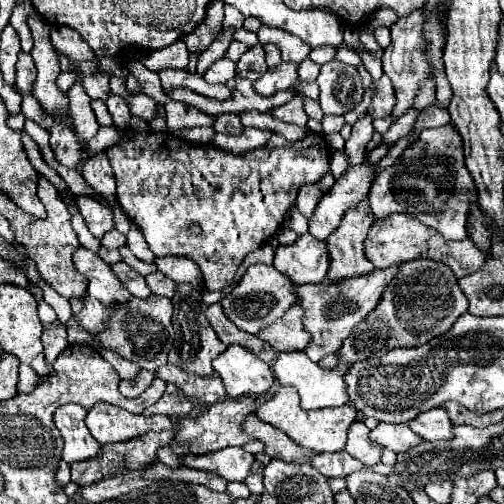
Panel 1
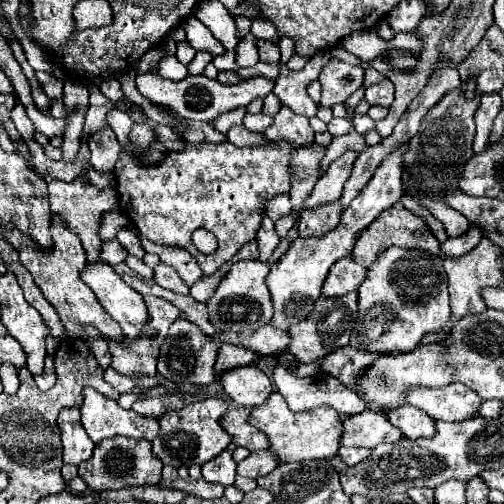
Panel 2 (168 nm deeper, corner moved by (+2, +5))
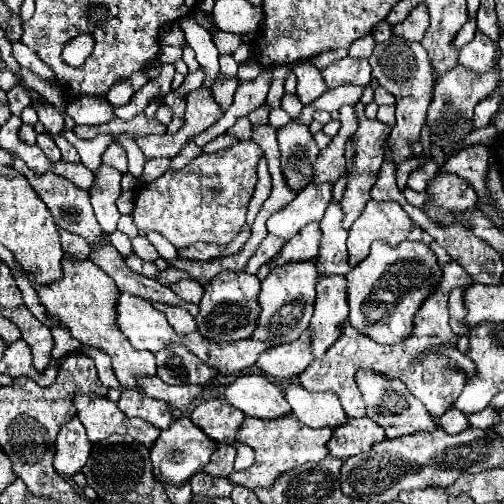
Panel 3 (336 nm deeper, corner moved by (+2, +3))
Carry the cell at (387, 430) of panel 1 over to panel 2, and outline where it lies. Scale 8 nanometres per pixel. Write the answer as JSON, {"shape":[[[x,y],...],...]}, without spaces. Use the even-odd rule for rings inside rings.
{"shape":[[[364,410],[362,414],[354,414],[344,418],[344,430],[340,436],[342,446],[362,446],[362,448],[376,448],[382,442],[398,442],[400,430],[396,430],[386,414]]]}

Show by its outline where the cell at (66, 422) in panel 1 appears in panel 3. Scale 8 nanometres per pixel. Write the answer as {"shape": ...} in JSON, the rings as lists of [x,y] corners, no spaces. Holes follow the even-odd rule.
{"shape":[[[74,416],[58,432],[54,468],[62,476],[72,476],[84,468],[84,464],[90,456],[90,450],[92,450],[92,444],[86,438],[84,426]]]}

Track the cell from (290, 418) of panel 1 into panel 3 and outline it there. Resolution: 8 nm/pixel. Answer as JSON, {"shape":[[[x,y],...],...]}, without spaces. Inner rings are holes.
{"shape":[[[292,414],[288,416],[280,416],[274,420],[262,420],[262,418],[246,418],[242,424],[240,434],[236,436],[240,442],[248,444],[250,448],[254,448],[256,452],[256,462],[254,466],[250,466],[244,472],[232,472],[228,480],[232,480],[232,484],[242,484],[246,488],[268,488],[274,484],[276,476],[282,472],[288,472],[304,462],[320,462],[328,456],[328,440],[332,436],[332,428],[308,428],[304,424],[300,424],[298,418],[294,418]]]}

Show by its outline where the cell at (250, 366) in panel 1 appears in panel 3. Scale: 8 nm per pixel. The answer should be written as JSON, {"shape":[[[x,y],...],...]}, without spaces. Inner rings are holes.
{"shape":[[[242,374],[226,386],[224,398],[246,416],[278,418],[290,414],[282,390],[264,374]]]}

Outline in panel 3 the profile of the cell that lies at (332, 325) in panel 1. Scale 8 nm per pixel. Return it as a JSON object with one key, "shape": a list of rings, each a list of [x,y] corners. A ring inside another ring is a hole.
{"shape":[[[308,328],[300,334],[300,340],[294,340],[294,342],[270,348],[270,352],[264,352],[258,358],[256,366],[274,378],[286,380],[286,378],[302,374],[312,360],[314,360],[312,332]]]}

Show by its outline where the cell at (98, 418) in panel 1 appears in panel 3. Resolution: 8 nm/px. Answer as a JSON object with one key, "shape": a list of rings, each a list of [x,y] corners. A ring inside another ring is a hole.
{"shape":[[[76,394],[74,404],[78,408],[78,418],[86,428],[88,440],[98,442],[108,438],[110,434],[130,434],[134,440],[142,442],[146,448],[154,444],[160,436],[160,428],[142,420],[142,428],[136,426],[132,418],[128,418],[112,400],[96,394]]]}

